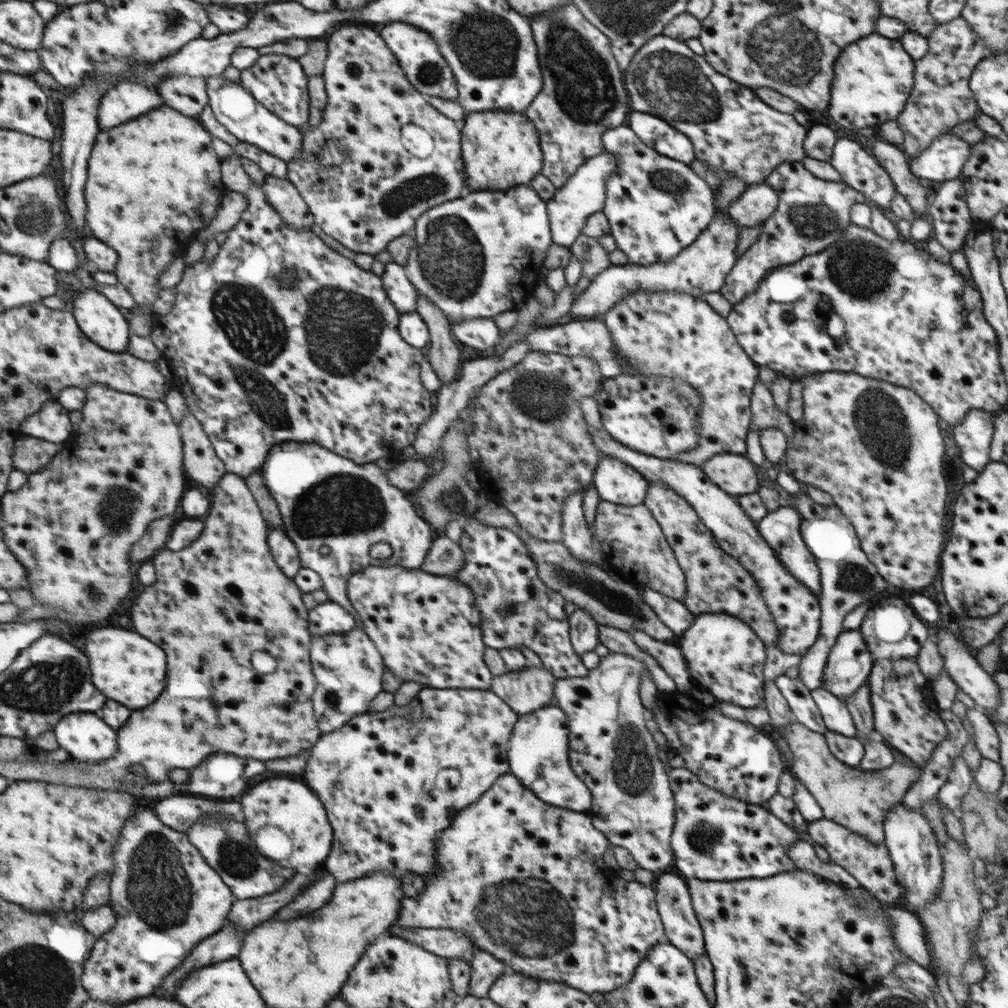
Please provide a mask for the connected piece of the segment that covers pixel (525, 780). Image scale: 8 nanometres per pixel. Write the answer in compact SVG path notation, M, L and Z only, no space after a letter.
M556 704L520 715L509 740L509 772L546 804L587 814L592 804L591 792L572 771L569 732L569 715Z

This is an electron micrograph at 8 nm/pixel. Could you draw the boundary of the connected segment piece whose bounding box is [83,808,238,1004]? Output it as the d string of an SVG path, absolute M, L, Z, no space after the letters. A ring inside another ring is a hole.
M149 808L136 812L126 823L114 857L116 872L112 877L111 905L116 909L118 924L99 938L86 963L83 980L85 988L92 994L91 999L107 1004L129 1004L152 996L164 987L162 982L168 980L174 970L194 954L200 943L224 930L230 922L238 895L190 840L189 833L172 828L158 816L157 811Z

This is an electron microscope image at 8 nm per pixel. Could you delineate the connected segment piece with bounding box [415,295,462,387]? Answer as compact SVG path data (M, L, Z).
M421 295L417 297L415 311L425 317L432 335L430 348L426 350L428 361L441 380L442 387L450 386L459 380L462 364L460 350L454 344L450 321L434 302Z

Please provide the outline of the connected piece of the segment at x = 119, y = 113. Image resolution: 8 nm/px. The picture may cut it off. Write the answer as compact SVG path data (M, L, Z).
M121 82L102 99L100 122L102 128L114 128L164 105L165 98L156 88L136 82Z

